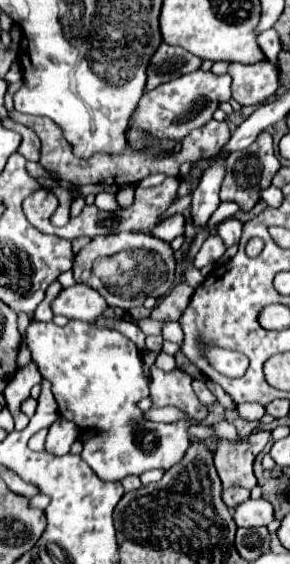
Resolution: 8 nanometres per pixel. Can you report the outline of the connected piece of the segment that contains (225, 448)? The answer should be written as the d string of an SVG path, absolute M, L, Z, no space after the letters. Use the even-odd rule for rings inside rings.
M269 431L251 433L249 437L239 439L237 443L219 439L219 445L215 449L215 467L223 487L239 485L245 489L253 489L257 485L253 461L265 449L269 439L271 439Z

